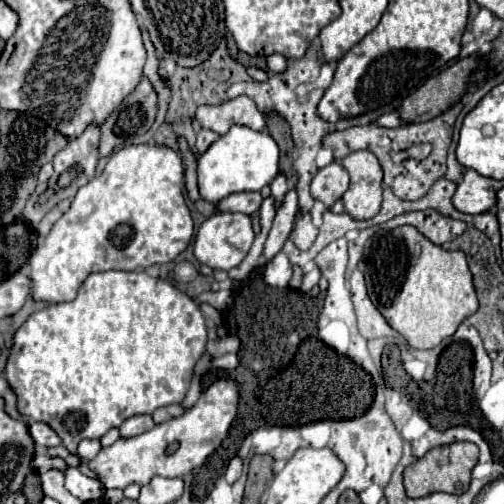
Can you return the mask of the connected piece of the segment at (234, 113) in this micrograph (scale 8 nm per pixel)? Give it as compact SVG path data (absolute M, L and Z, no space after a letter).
M241 95L233 101L225 101L223 105L201 105L195 113L195 119L201 127L213 129L215 133L223 135L229 131L231 125L245 125L255 131L265 131L267 121L265 115L257 109L257 105Z

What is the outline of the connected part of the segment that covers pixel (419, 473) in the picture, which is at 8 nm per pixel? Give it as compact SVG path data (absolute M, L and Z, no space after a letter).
M451 443L443 447L435 447L427 451L421 459L417 459L413 465L405 467L403 471L403 485L409 497L425 497L435 491L445 493L465 493L469 489L471 481L471 469L475 467L479 457L479 447L475 443Z

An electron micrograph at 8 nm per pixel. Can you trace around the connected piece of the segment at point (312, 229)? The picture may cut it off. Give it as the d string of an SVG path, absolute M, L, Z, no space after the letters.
M301 213L301 215L297 217L295 229L293 229L293 243L295 243L299 249L309 249L309 247L315 243L317 233L319 233L319 229L313 225L311 213Z

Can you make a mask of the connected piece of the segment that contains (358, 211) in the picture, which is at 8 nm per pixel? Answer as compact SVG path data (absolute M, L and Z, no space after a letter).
M353 151L341 159L351 177L351 185L343 195L345 211L359 219L371 219L381 207L383 169L371 151Z

